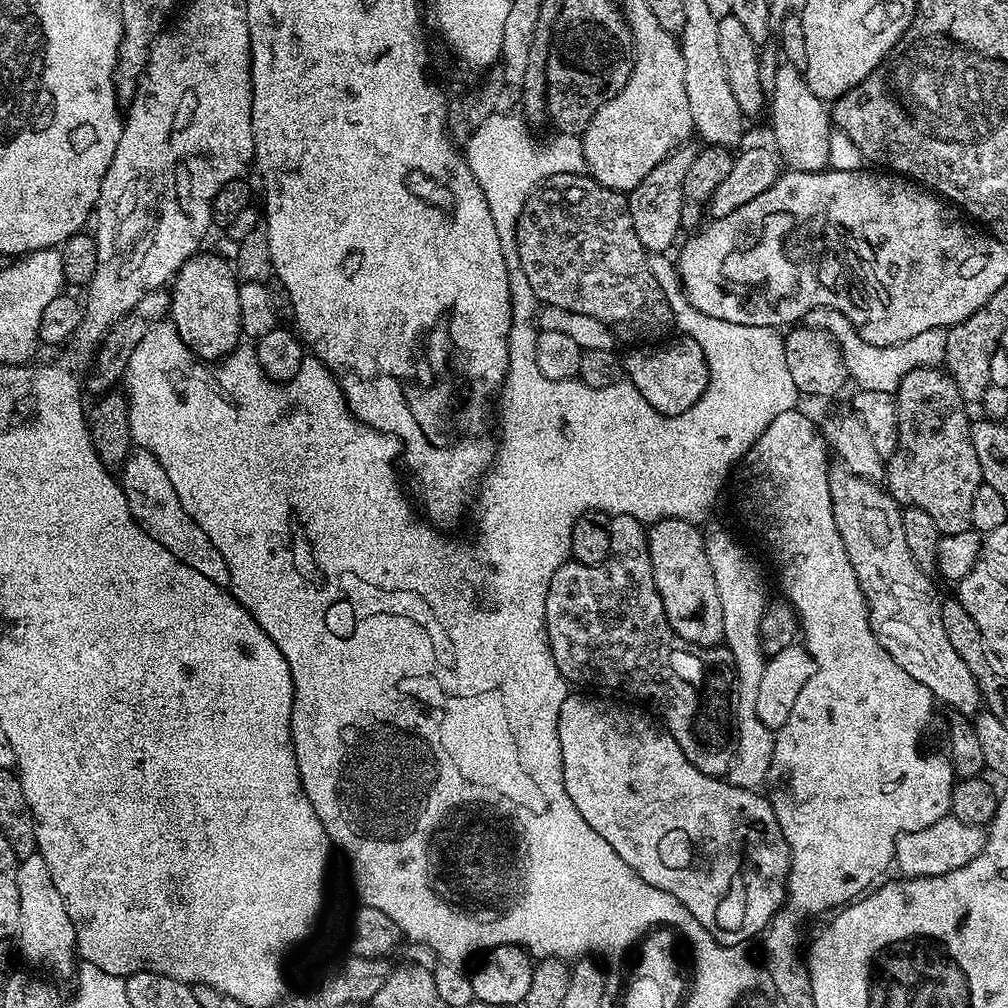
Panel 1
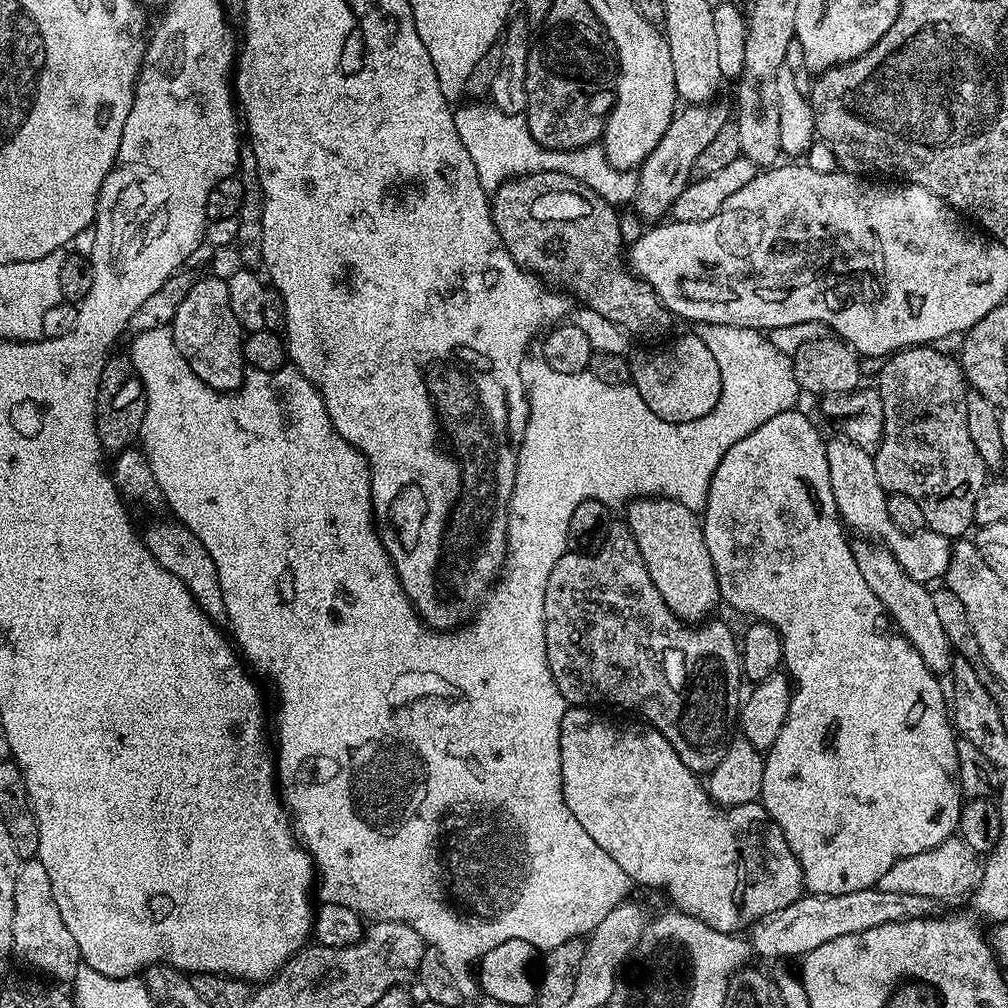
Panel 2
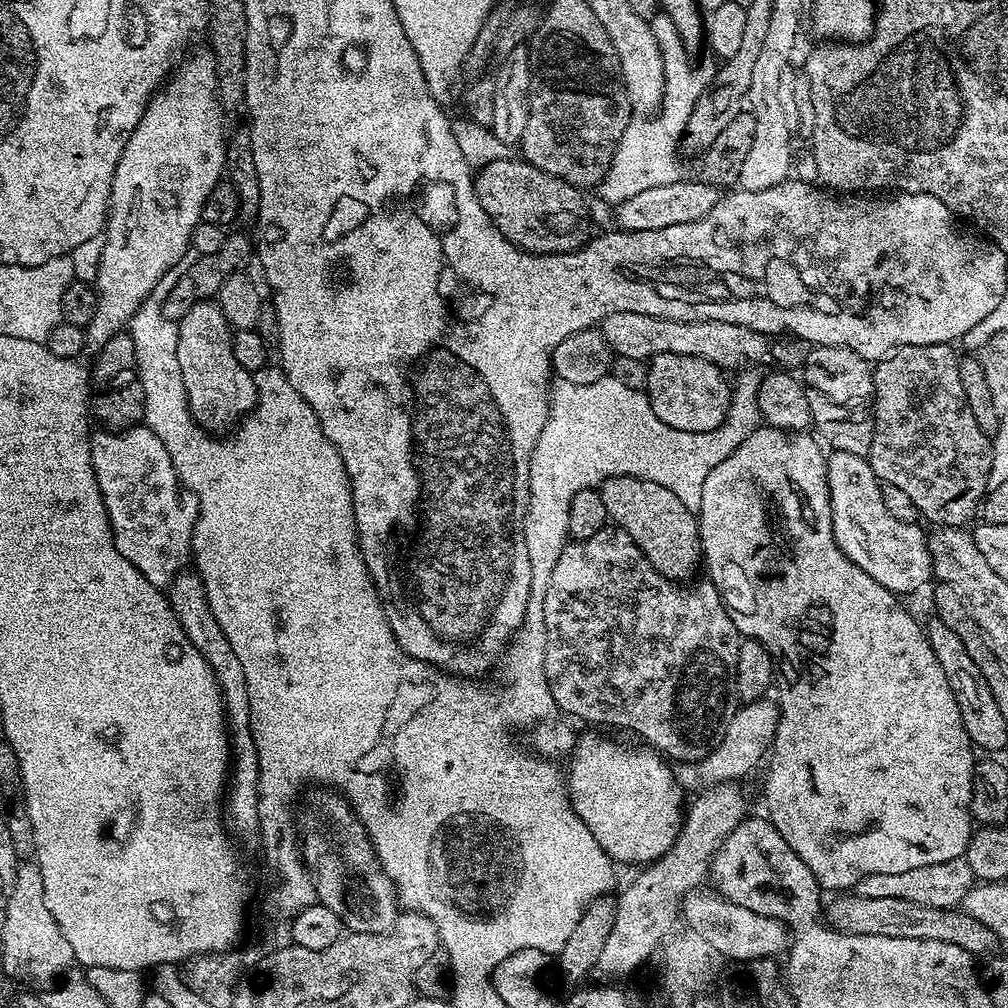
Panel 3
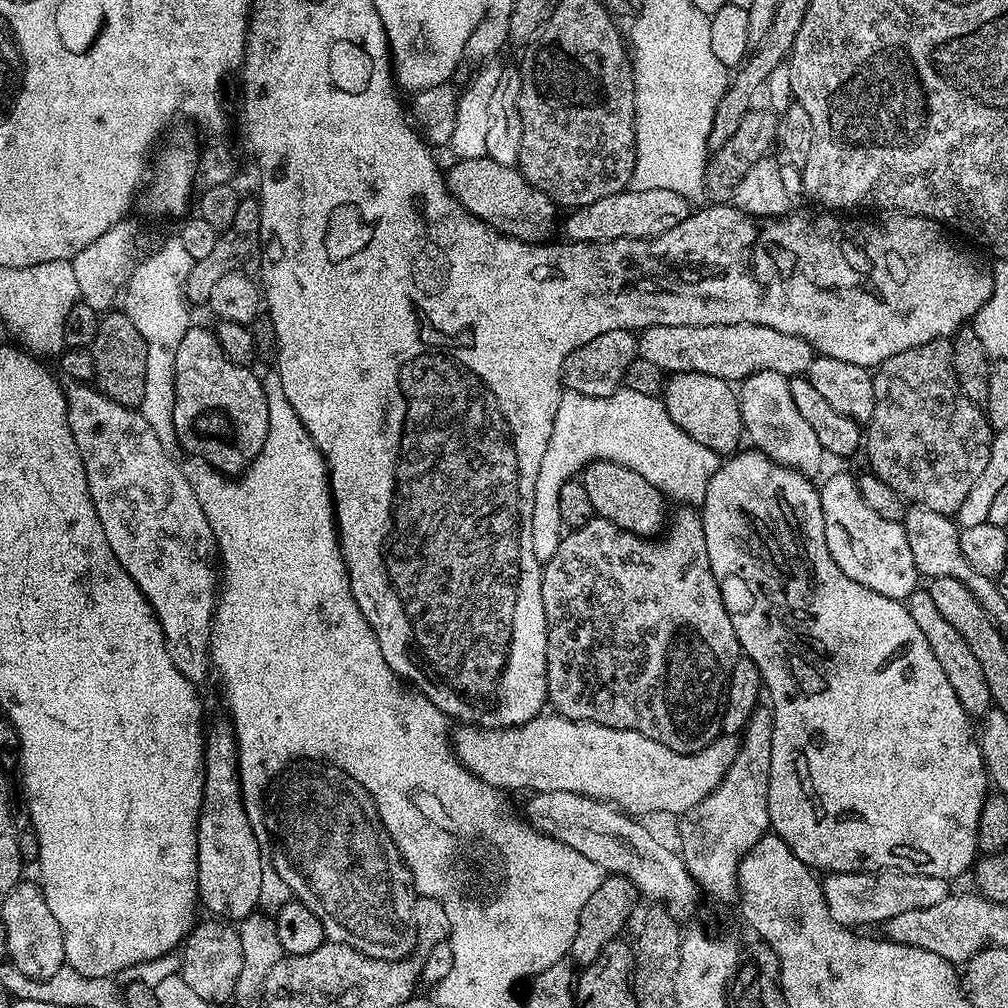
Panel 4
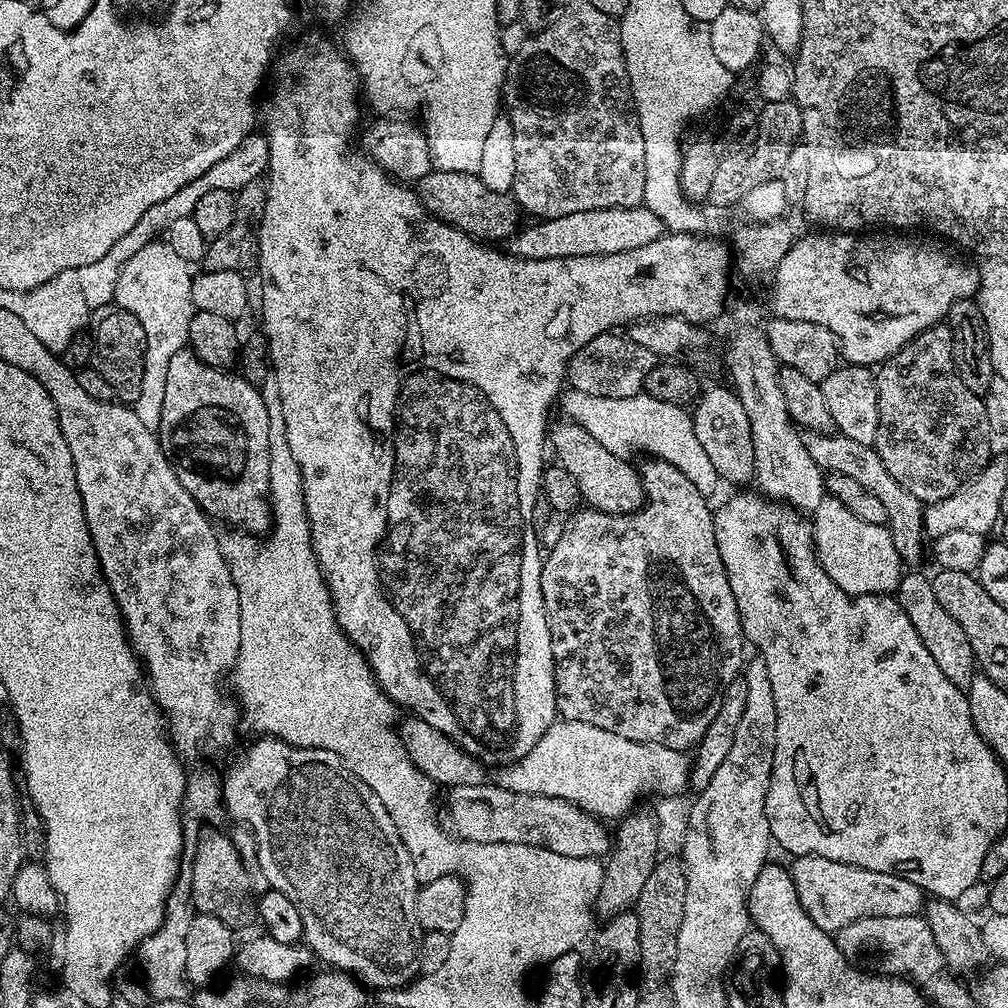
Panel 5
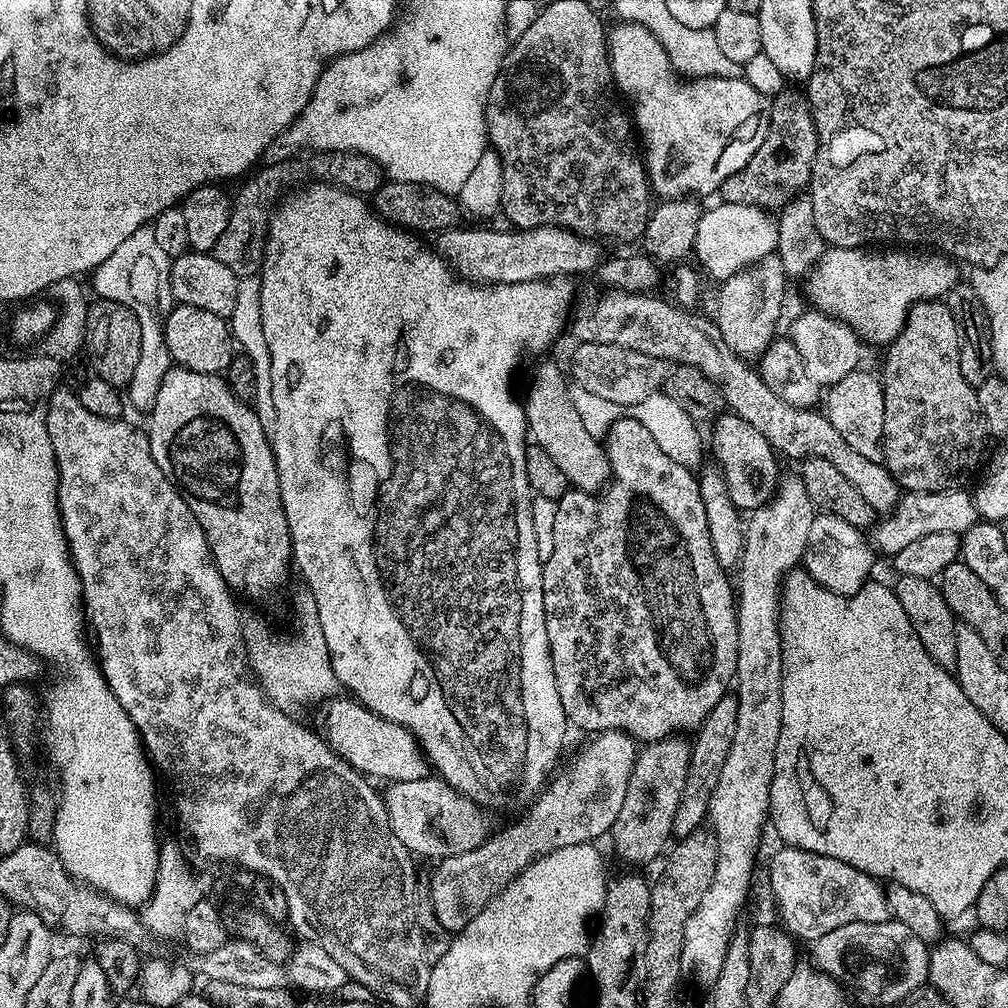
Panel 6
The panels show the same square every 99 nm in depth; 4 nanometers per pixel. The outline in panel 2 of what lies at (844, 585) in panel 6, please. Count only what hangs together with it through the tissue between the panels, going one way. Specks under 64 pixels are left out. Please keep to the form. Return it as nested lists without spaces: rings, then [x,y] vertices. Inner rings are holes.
[[[846,438],[839,439],[827,441],[826,462],[830,466],[830,486],[834,490],[834,502],[840,511],[841,520],[853,533],[856,531],[860,538],[871,538],[889,548],[902,570],[906,570],[914,582],[928,586],[931,580],[939,581],[950,566],[953,541],[931,530],[907,534],[899,532],[894,522],[890,522],[890,514],[886,510],[888,496],[881,491],[872,461],[873,453],[862,450]]]

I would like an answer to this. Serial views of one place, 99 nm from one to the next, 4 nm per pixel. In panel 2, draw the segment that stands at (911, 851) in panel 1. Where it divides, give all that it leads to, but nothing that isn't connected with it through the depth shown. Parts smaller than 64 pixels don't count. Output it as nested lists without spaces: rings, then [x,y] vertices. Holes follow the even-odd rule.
[[[953,838],[934,846],[930,850],[922,850],[922,854],[903,856],[886,874],[882,874],[879,888],[887,892],[902,894],[922,894],[926,898],[943,902],[951,896],[971,893],[975,889],[982,871],[981,857],[968,843],[959,838]]]

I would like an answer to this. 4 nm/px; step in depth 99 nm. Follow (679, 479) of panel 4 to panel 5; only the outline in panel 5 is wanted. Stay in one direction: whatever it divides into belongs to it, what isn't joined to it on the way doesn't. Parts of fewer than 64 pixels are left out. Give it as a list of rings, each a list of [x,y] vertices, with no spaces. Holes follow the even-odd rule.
[[[575,390],[565,391],[558,404],[564,407],[568,415],[565,417],[571,423],[582,426],[586,434],[594,434],[594,438],[614,454],[628,458],[631,452],[649,452],[649,457],[665,460],[670,466],[682,470],[682,474],[686,474],[686,478],[690,478],[690,482],[705,494],[712,494],[716,484],[721,483],[710,458],[706,458],[706,450],[702,450],[698,443],[698,434],[694,434],[691,415],[681,405],[658,402],[658,398],[643,394],[615,400]]]

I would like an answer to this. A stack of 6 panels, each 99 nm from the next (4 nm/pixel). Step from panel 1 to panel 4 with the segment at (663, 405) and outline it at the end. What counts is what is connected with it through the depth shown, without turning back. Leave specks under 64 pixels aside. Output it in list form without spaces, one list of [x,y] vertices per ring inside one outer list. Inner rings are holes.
[[[697,372],[673,373],[665,383],[662,399],[671,420],[694,442],[702,442],[702,446],[721,454],[735,453],[741,447],[744,431],[740,400],[729,381]]]

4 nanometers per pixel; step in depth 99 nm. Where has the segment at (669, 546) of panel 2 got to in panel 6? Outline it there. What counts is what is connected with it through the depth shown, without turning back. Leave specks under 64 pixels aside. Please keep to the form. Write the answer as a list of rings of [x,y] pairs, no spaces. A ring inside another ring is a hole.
[[[552,360],[542,361],[532,372],[532,381],[528,384],[528,393],[522,396],[522,403],[531,443],[542,446],[542,450],[550,454],[550,459],[562,469],[562,474],[566,474],[573,489],[595,493],[601,491],[612,475],[612,468],[608,465],[603,443],[592,436],[590,430],[586,430],[582,418],[578,418],[578,410],[574,410],[565,369],[563,372]]]

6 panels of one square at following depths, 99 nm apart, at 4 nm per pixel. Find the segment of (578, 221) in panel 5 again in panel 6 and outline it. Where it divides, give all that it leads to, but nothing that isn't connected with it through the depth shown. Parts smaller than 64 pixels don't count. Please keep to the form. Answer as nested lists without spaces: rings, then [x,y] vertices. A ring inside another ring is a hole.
[[[457,226],[439,233],[435,251],[448,261],[453,272],[477,284],[513,284],[549,278],[572,278],[575,272],[597,271],[601,263],[595,239],[579,236],[569,228],[522,228],[499,232],[492,226]]]

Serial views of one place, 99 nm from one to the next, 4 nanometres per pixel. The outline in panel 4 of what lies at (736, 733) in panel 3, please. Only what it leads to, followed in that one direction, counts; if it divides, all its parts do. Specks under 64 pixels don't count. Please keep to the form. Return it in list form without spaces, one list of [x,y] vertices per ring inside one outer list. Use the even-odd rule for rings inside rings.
[[[541,714],[535,716],[530,722],[525,724],[517,724],[515,726],[505,726],[498,728],[482,728],[479,726],[460,726],[460,728],[451,733],[450,743],[452,750],[456,754],[456,759],[460,761],[460,765],[467,772],[472,772],[482,782],[486,782],[490,786],[501,790],[509,790],[508,788],[532,788],[533,793],[549,792],[550,790],[570,790],[574,794],[582,794],[589,796],[595,800],[605,801],[617,808],[621,812],[633,818],[648,818],[644,816],[652,816],[655,812],[669,812],[673,818],[679,817],[681,814],[689,812],[694,806],[698,806],[698,802],[702,802],[702,798],[706,798],[719,784],[726,774],[726,770],[730,770],[730,766],[734,762],[736,755],[740,750],[741,741],[732,734],[721,734],[717,736],[716,741],[709,746],[703,748],[700,752],[675,752],[670,750],[670,746],[662,746],[662,742],[654,742],[654,738],[646,738],[646,734],[638,734],[634,730],[618,730],[610,726],[602,726],[601,724],[587,724],[585,720],[568,720],[559,714]]]

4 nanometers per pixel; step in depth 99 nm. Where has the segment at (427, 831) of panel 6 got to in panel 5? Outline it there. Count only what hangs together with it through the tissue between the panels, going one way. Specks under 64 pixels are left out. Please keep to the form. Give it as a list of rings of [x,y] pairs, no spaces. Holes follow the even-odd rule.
[[[495,782],[457,784],[449,787],[447,792],[447,827],[461,840],[473,840],[483,844],[529,844],[579,860],[600,858],[609,851],[609,829],[607,832],[603,828],[605,825],[597,817],[584,808],[571,804],[569,800],[522,794],[509,788],[501,788]]]

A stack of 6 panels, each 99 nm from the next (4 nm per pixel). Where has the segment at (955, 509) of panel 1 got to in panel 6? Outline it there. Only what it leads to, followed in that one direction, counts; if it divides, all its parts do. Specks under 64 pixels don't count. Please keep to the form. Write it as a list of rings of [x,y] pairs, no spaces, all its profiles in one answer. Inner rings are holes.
[[[943,299],[923,300],[918,302],[908,312],[906,322],[902,330],[887,345],[884,356],[884,372],[882,371],[882,383],[884,386],[884,458],[883,465],[904,492],[944,492],[948,488],[957,487],[959,478],[963,472],[968,472],[980,460],[984,452],[984,440],[986,441],[986,429],[984,427],[984,415],[982,406],[978,406],[978,398],[974,385],[962,378],[962,366],[960,365],[960,339],[958,338],[958,326],[954,326],[954,314],[950,314],[947,303]]]

